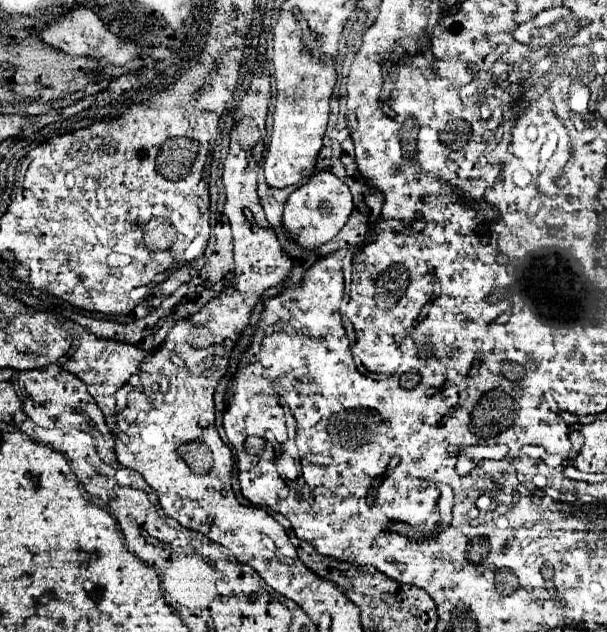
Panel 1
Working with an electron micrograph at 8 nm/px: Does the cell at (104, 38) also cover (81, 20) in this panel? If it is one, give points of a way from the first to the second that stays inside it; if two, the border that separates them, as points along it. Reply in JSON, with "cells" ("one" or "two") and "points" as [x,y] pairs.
{"cells":"one","points":[[93,26]]}

